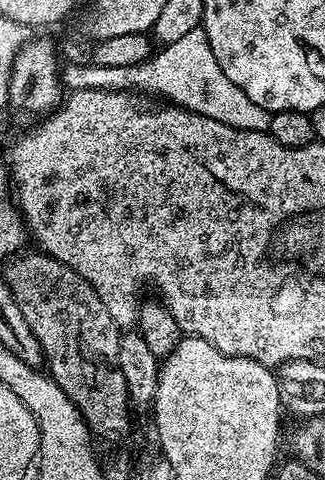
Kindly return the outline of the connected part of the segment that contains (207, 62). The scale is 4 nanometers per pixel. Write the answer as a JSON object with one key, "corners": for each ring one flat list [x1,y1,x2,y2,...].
{"corners":[[197,27,189,32,187,36,180,37,179,41,174,41,161,48,150,57,149,60,141,62,140,65,122,65,115,68,108,66,100,66,98,64,90,65,74,65,65,64,60,71,63,86,70,91,110,91,110,92,138,92,149,95,148,93,156,93,162,97,166,97,167,102,175,106,183,107,187,111,196,112,197,115,209,117,220,124,229,125,232,128,244,129,248,132,269,132,271,112,264,110,260,105,256,105,254,101,242,89,232,84,217,64,216,57,213,56,212,45,208,42,207,31,202,27]]}

